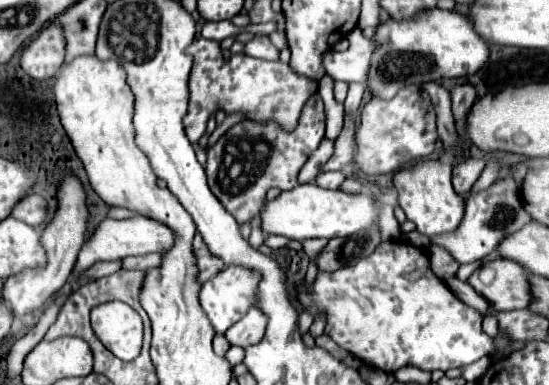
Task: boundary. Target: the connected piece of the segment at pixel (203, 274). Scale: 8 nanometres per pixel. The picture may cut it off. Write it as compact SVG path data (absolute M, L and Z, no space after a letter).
M200 234L194 236L192 250L194 250L194 256L196 256L196 264L198 264L198 282L200 282L200 284L204 284L208 278L216 276L216 274L224 268L224 266L220 266L222 262L208 252L208 248L206 248L206 244L202 242Z

